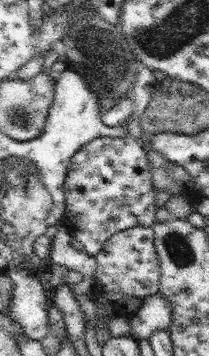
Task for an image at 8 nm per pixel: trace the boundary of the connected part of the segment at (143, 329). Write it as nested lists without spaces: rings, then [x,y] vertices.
[[[160,295],[144,296],[142,305],[136,314],[129,319],[132,336],[137,340],[148,340],[150,335],[172,325],[172,304]]]

